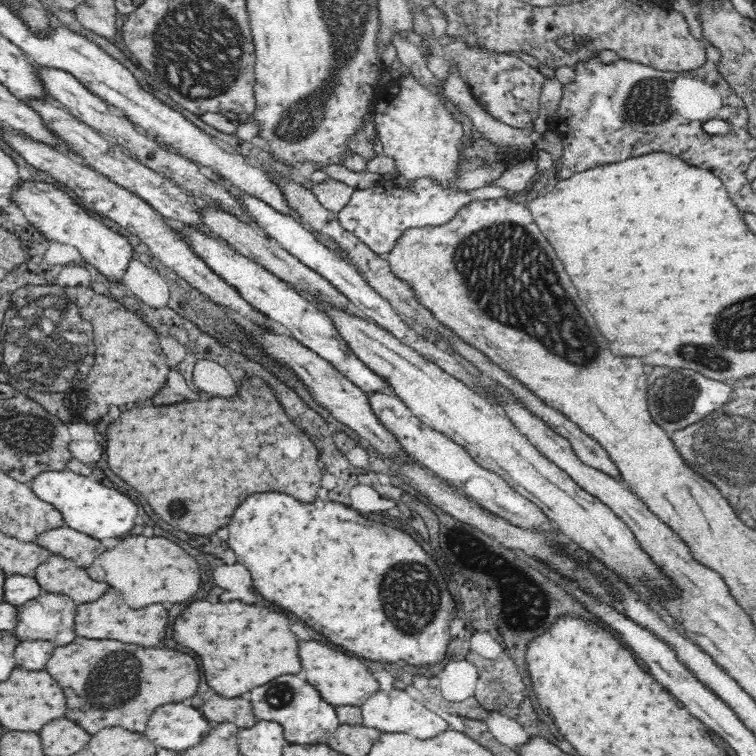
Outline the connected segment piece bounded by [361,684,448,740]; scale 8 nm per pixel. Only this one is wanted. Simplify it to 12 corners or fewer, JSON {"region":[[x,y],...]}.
{"region":[[404,686],[371,694],[362,723],[381,732],[432,738],[446,720]]}

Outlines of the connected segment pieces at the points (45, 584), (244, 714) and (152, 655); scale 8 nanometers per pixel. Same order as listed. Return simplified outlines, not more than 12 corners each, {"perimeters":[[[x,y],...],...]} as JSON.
{"perimeters":[[[50,556],[35,576],[41,588],[76,604],[98,600],[108,584],[72,560]],[[214,694],[202,706],[212,722],[256,724],[250,702]],[[80,635],[46,670],[90,734],[194,696],[184,652]]]}

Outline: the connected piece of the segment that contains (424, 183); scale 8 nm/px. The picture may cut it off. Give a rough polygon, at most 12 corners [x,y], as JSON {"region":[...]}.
{"region":[[422,177],[380,178],[337,213],[372,252],[440,226],[469,202],[509,196]]}

